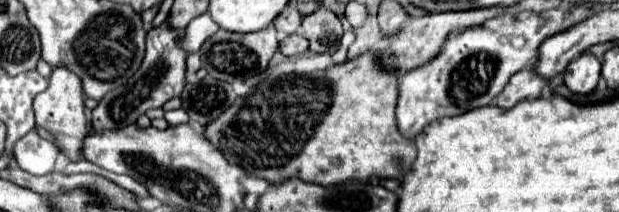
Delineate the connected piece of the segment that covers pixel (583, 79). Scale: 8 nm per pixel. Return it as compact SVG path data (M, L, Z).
M580 54L574 62L568 64L564 72L566 86L576 94L588 94L596 88L600 78L600 60L594 54Z

